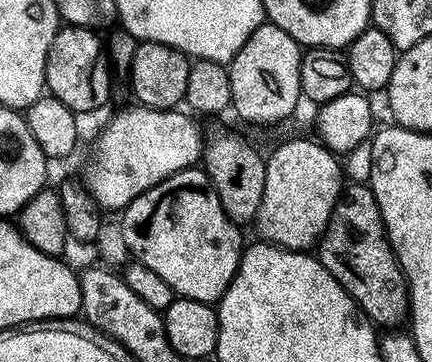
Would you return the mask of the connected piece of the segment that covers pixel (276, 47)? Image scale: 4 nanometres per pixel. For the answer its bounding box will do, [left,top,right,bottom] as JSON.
[227,22,302,124]

